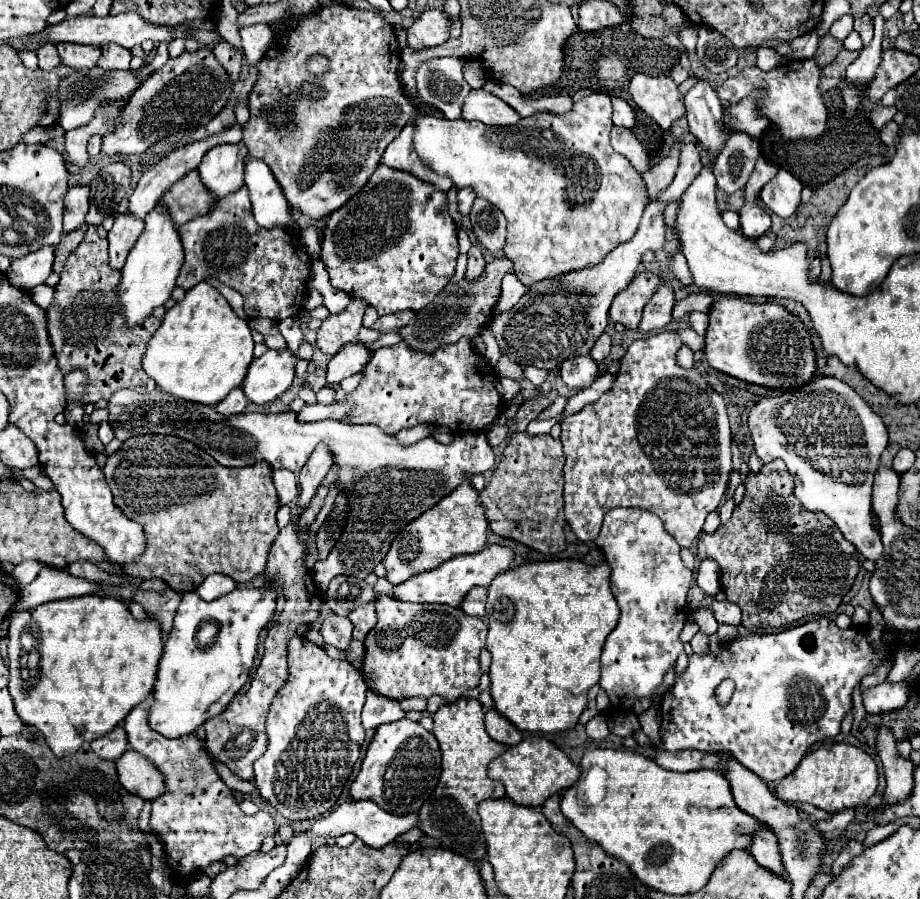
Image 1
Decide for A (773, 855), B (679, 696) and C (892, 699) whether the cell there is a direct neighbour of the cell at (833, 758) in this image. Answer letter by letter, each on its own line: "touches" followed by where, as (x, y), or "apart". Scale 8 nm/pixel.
A: apart
B: touches (804, 755)
C: apart

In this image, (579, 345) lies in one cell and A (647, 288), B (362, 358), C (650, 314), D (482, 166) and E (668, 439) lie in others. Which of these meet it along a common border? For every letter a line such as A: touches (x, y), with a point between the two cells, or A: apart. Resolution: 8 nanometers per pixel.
A: touches (618, 294)
B: apart
C: apart
D: touches (601, 260)
E: apart

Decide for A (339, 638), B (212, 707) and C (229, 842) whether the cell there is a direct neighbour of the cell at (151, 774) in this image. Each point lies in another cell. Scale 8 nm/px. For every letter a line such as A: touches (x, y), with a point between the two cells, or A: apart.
A: apart
B: apart
C: touches (155, 767)

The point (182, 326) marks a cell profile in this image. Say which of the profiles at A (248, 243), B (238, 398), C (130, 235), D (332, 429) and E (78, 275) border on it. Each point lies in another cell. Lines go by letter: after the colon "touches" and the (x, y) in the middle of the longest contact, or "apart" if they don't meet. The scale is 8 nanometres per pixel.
A: touches (195, 285)
B: touches (226, 395)
C: apart
D: touches (184, 399)
E: touches (143, 357)

